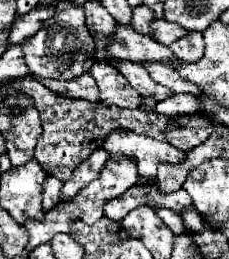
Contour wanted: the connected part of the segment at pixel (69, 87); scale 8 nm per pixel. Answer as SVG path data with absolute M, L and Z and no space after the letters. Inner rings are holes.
M80 75L78 79L72 81L58 81L58 79L38 79L36 81L44 83L50 91L54 91L56 95L62 97L72 97L72 99L86 99L86 101L100 101L100 93L98 93L98 85L94 81L92 75Z

